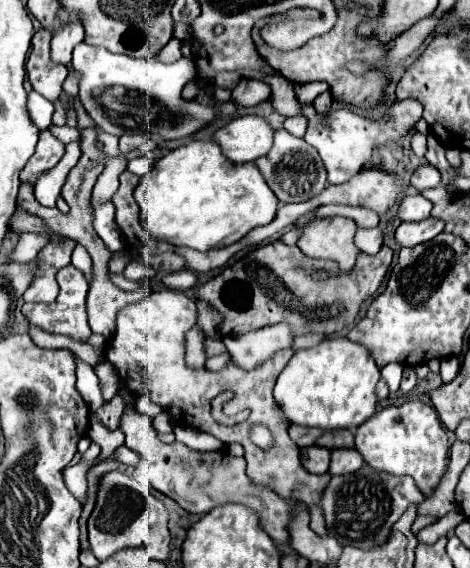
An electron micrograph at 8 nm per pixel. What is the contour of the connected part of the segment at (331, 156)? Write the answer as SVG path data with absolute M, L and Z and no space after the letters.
M397 100L393 104L389 104L387 116L381 120L371 120L365 118L361 114L355 114L351 110L331 110L329 114L319 114L315 112L315 108L311 104L303 104L299 102L301 114L309 120L307 132L305 132L305 142L309 142L311 146L317 148L327 174L329 174L329 184L343 184L349 182L359 170L363 170L363 166L367 166L373 158L373 150L377 146L385 146L385 144L399 144L401 138L405 138L415 124L421 120L421 104L413 102L413 100Z

